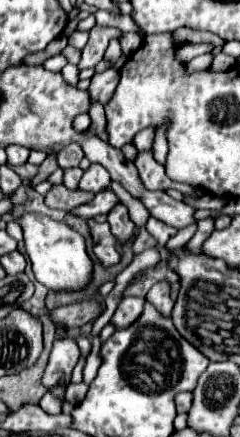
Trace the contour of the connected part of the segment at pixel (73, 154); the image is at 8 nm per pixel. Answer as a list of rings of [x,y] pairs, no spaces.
[[[74,144],[66,146],[66,150],[60,150],[60,152],[56,154],[56,162],[58,162],[58,166],[60,166],[62,170],[66,170],[66,168],[76,168],[82,158],[84,158],[82,148],[80,148],[80,146],[74,146]]]

